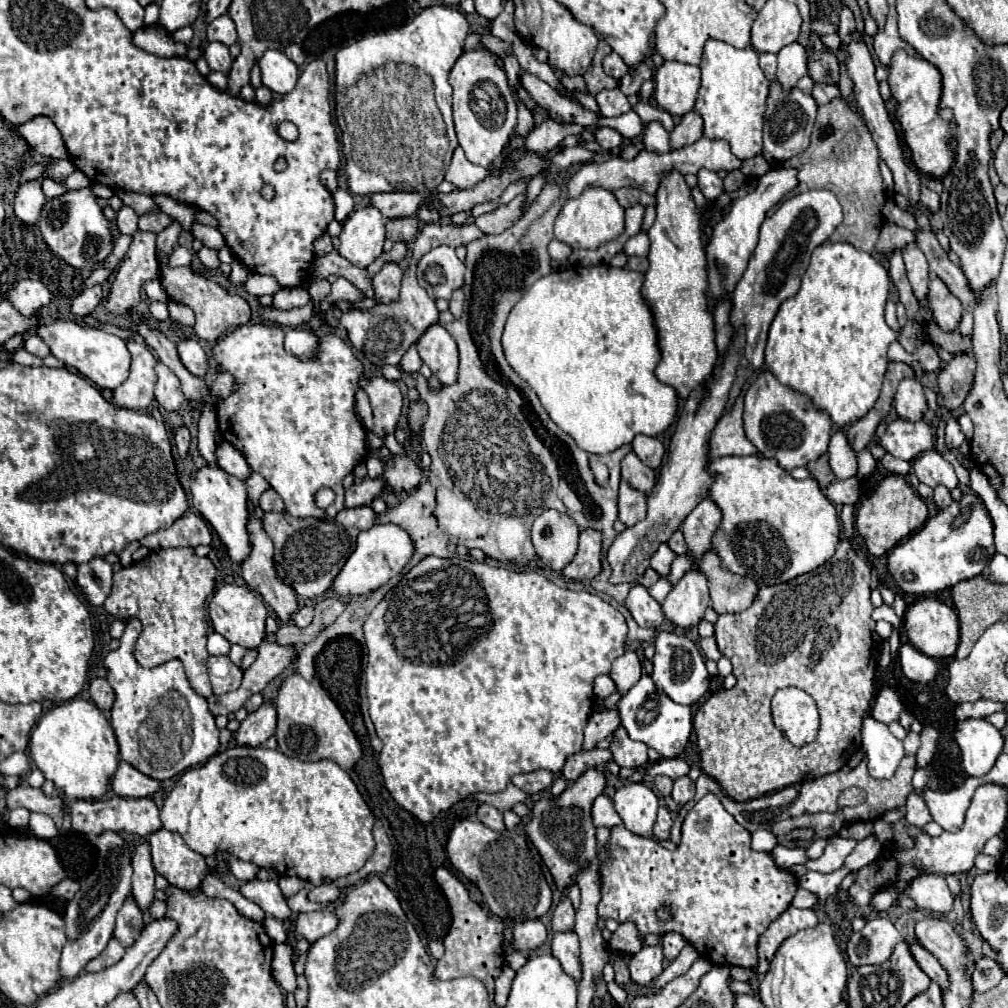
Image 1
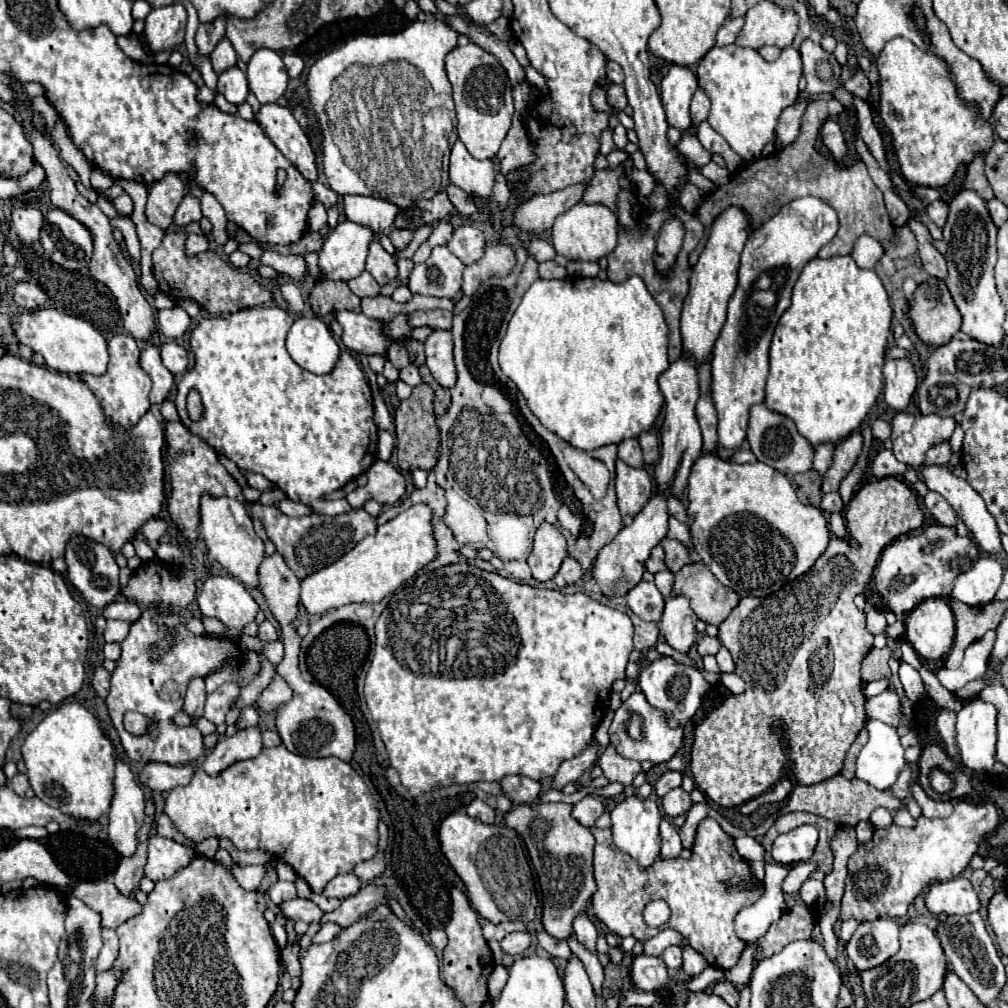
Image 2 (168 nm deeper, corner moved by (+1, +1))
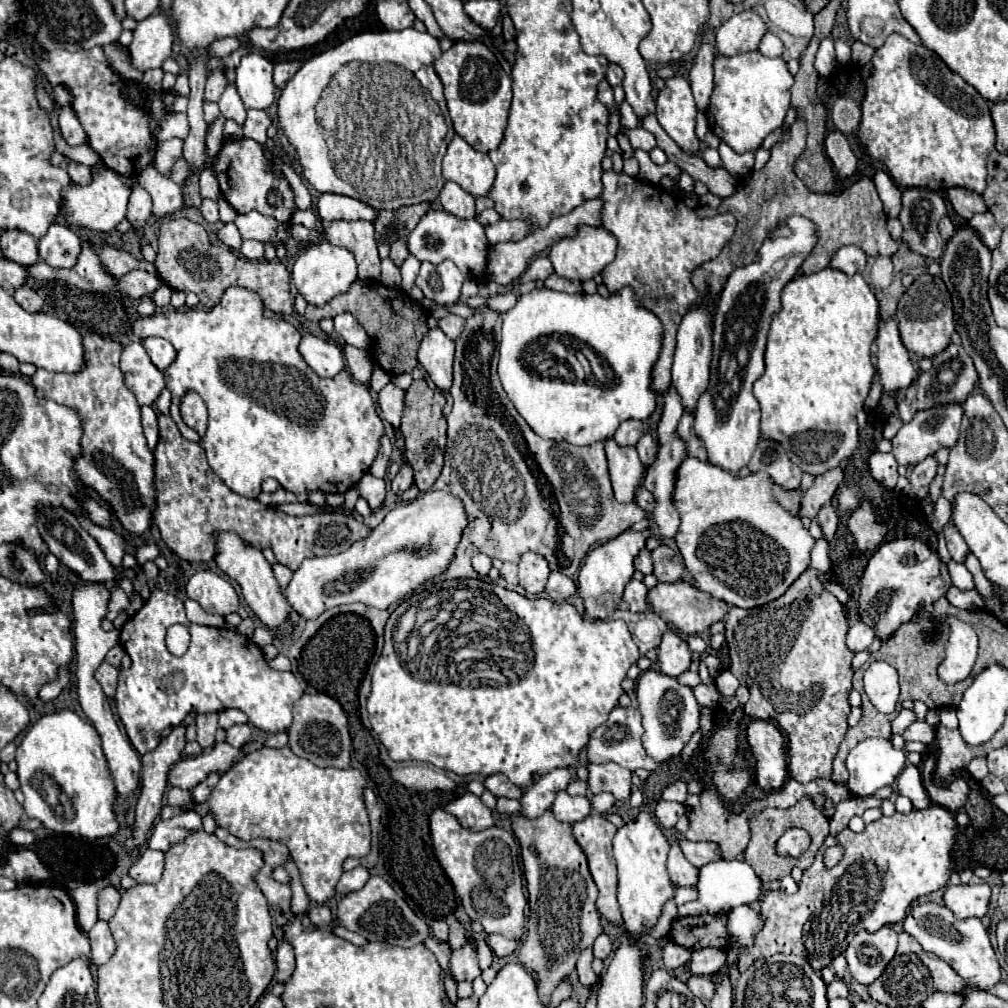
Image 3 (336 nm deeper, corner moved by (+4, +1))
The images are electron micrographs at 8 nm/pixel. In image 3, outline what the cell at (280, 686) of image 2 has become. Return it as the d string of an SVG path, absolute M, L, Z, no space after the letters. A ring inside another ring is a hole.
M157 590L121 628L121 644L133 664L129 670L119 672L115 704L127 736L139 754L155 750L155 734L179 724L191 712L201 714L237 708L263 732L283 732L289 728L293 704L303 696L293 672L273 670L261 648L247 636L199 624L189 626L191 646L177 658L165 646L165 632L173 624L187 624L183 602L173 594Z

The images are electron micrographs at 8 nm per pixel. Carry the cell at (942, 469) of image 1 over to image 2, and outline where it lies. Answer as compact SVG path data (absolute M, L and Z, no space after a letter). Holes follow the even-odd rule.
M934 464L924 466L924 468L922 468L922 476L924 476L924 482L926 482L926 486L928 486L930 490L942 494L942 496L954 506L956 514L966 522L968 532L972 534L974 542L976 542L982 550L992 552L992 554L1002 552L1002 544L1000 544L996 520L994 520L994 516L986 510L986 504L984 504L984 500L980 498L980 494L978 494L966 480L958 478L958 476L952 472L950 466L934 466Z

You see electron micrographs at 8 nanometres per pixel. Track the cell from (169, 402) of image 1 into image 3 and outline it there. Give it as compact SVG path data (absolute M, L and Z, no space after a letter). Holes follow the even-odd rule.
M129 342L121 352L121 372L125 386L135 394L139 406L153 404L165 388L163 372L153 366L141 342Z

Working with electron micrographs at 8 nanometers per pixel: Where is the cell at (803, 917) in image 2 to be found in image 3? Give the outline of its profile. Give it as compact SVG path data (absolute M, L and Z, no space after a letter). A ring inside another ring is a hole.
M931 806L927 810L913 810L909 814L895 812L893 816L883 816L871 824L865 826L863 832L855 834L849 828L841 830L837 836L827 836L821 848L817 850L817 856L813 864L803 872L803 878L799 882L797 894L789 896L783 894L781 890L765 892L761 896L761 908L759 914L763 918L763 926L757 932L755 940L751 946L747 946L737 962L739 972L745 972L753 960L757 958L769 958L777 952L783 954L797 954L805 958L815 972L821 972L823 968L831 966L833 958L843 954L851 942L851 936L865 930L865 932L877 932L879 928L901 922L907 916L907 910L911 902L919 896L927 896L935 890L945 888L953 862L951 862L951 850L955 844L957 836L957 822L955 816L941 808L941 806ZM835 842L845 846L845 858L841 860L839 866L835 868L823 868L823 852L825 848L833 846ZM771 910L781 910L779 914L771 914Z

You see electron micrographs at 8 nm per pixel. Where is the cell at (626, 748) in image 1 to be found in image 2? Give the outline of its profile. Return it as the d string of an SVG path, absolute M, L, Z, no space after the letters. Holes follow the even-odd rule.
M608 746L608 748L602 752L598 764L600 764L600 768L604 770L604 776L606 776L610 782L622 782L624 786L630 786L632 780L634 780L634 776L636 776L638 772L642 772L640 762L636 762L636 760L626 760L626 758L620 756L620 754L616 752L616 748L612 748L612 746Z

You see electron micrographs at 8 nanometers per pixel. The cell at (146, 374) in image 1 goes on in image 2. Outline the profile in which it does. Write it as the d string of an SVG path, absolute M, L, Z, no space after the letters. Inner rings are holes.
M116 334L108 342L110 348L110 364L104 376L80 376L94 396L100 400L104 412L118 422L122 428L132 428L148 410L150 410L150 376L140 368L140 348L130 334Z

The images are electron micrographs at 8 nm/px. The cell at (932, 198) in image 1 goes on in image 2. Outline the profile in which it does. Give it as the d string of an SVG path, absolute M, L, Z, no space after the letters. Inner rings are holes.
M934 200L932 204L928 204L926 214L930 216L930 220L932 220L936 226L942 228L944 222L946 222L946 216L948 216L948 204L942 202L942 200Z

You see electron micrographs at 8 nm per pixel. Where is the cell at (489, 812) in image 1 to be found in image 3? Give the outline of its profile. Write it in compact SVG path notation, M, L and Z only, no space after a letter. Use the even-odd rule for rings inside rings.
M465 792L463 796L455 798L445 806L445 810L459 820L463 828L469 828L473 832L481 832L485 828L493 826L493 816L491 810L481 802L479 796Z

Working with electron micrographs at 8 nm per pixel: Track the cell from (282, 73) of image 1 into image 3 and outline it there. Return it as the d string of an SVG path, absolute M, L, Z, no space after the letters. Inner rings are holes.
M249 52L235 68L235 86L245 108L265 110L275 102L273 64L259 52Z

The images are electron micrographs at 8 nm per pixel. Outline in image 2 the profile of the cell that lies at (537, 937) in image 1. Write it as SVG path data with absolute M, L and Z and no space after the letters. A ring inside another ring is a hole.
M512 932L500 942L500 946L502 946L502 950L506 954L516 956L516 954L522 954L530 946L530 942L532 942L532 934L530 932Z

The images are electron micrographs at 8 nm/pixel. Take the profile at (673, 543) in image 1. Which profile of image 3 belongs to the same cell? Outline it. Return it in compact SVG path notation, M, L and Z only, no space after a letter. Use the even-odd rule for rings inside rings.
M661 544L659 548L653 550L653 576L659 582L679 582L685 566L677 550Z

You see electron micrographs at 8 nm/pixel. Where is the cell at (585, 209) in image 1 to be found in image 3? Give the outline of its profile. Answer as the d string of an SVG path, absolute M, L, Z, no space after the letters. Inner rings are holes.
M581 226L575 238L565 238L551 246L549 260L557 276L571 282L585 282L585 280L591 280L595 274L599 274L615 258L615 250L617 250L617 242L605 228Z

